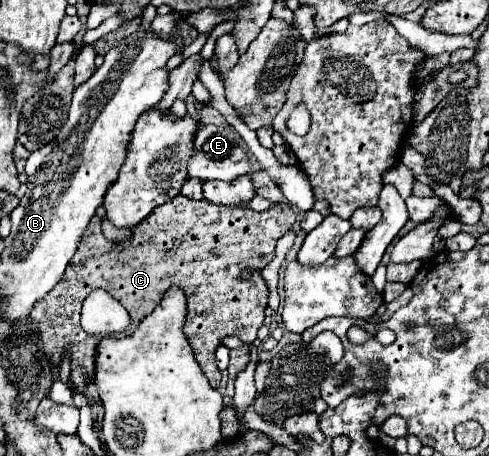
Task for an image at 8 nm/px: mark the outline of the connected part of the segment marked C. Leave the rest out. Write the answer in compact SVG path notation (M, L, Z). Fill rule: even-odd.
M178 195L170 199L170 203L156 207L138 227L132 227L128 239L114 243L104 239L100 217L94 217L62 281L30 311L32 319L40 323L46 355L60 367L62 355L70 353L70 379L76 383L76 391L86 395L92 385L86 383L86 377L94 375L94 353L102 337L90 335L80 327L82 301L94 289L106 289L130 313L130 325L120 333L120 337L124 337L132 335L138 323L154 311L170 285L178 285L188 295L186 337L210 385L218 387L222 375L216 367L214 351L228 335L236 335L244 343L254 343L258 329L264 325L268 301L268 287L260 271L274 259L276 241L292 229L294 221L294 209L282 203L258 213L248 207L222 207L206 199L196 201ZM244 269L250 271L248 279L240 277Z

